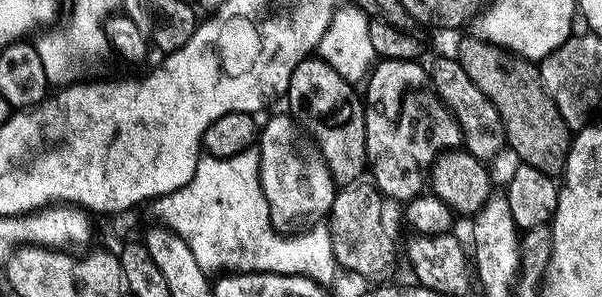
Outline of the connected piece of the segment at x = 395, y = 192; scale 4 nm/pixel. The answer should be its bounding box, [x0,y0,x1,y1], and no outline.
[366,58,464,204]

